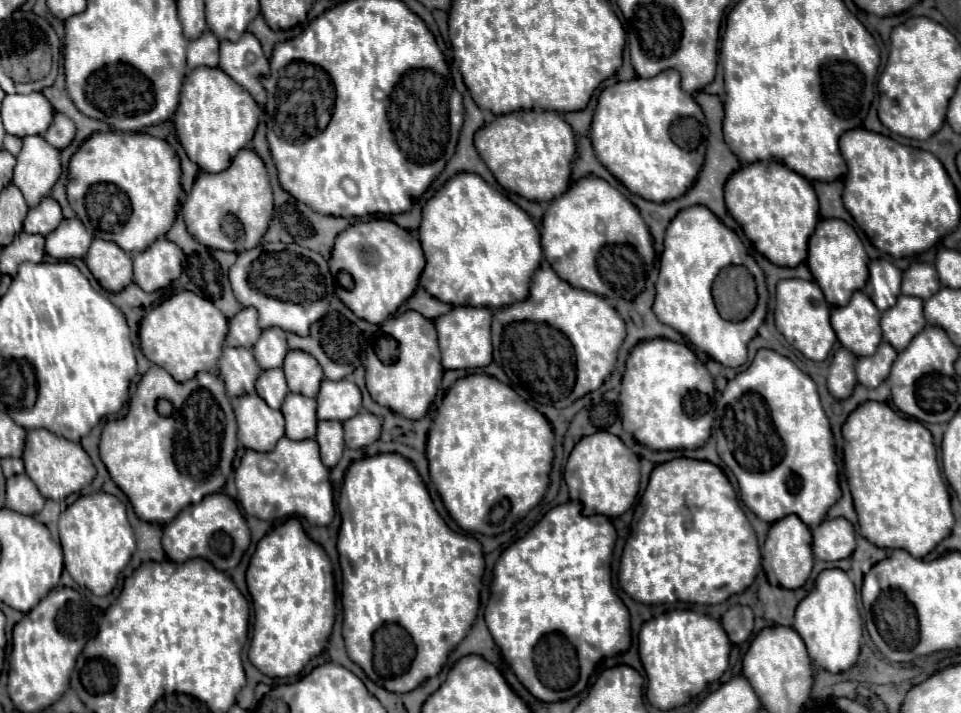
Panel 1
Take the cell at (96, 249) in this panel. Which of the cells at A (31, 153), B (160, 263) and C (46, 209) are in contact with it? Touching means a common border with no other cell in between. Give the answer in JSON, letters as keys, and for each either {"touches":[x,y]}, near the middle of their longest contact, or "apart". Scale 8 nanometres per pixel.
{"A":"apart","B":{"touches":[132,268]},"C":"apart"}

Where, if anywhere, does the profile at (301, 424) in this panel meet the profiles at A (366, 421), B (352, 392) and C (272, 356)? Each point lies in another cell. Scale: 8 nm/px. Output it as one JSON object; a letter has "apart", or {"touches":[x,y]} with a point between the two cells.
{"A":"apart","B":{"touches":[316,409]},"C":"apart"}

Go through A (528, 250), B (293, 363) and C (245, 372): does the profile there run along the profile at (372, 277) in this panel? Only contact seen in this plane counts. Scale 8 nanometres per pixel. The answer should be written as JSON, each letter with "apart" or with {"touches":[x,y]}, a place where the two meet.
{"A":{"touches":[424,258]},"B":"apart","C":"apart"}

